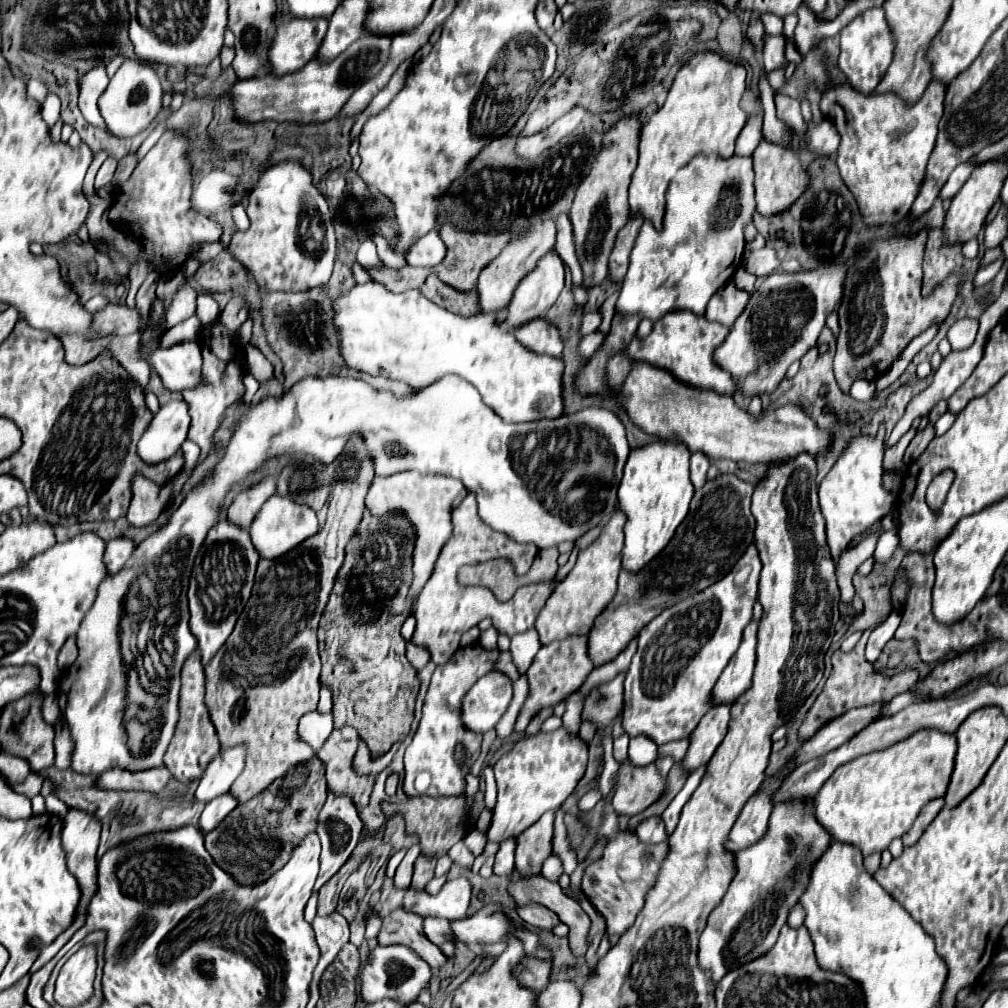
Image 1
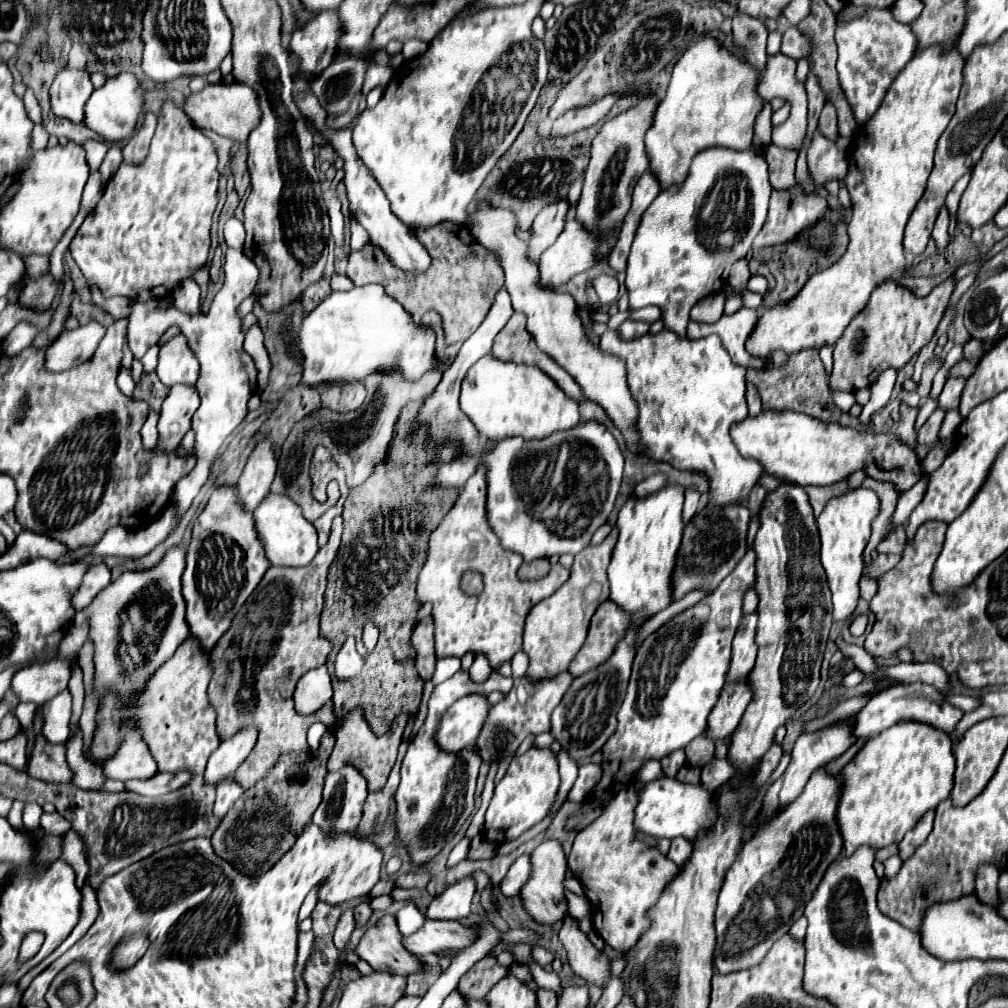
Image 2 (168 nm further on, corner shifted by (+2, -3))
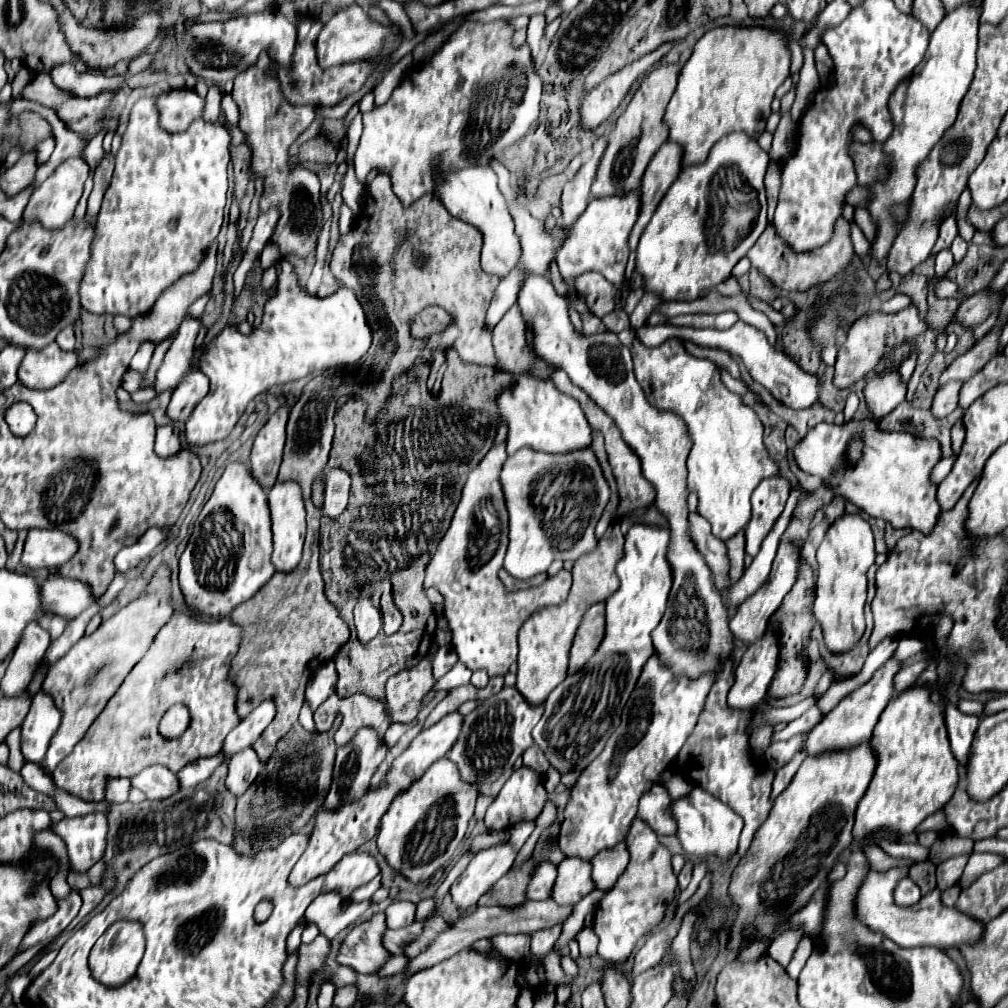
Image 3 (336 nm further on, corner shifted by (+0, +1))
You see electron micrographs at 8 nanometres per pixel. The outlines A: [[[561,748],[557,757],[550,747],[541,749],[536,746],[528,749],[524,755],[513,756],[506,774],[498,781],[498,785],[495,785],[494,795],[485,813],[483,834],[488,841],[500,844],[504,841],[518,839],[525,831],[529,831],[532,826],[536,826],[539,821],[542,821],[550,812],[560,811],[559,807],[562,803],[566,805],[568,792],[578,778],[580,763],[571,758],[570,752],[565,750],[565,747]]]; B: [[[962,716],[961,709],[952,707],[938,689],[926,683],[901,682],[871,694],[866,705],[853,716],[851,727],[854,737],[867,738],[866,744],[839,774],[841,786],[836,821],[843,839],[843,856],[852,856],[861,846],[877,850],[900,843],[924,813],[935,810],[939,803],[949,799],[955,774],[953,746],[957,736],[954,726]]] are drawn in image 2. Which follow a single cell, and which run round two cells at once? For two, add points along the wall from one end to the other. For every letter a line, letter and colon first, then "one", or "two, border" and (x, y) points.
A: two, border (557, 757), (560, 783), (556, 800), (552, 805), (553, 810)
B: two, border (867, 738), (882, 732), (895, 723), (914, 720), (940, 728), (954, 739)

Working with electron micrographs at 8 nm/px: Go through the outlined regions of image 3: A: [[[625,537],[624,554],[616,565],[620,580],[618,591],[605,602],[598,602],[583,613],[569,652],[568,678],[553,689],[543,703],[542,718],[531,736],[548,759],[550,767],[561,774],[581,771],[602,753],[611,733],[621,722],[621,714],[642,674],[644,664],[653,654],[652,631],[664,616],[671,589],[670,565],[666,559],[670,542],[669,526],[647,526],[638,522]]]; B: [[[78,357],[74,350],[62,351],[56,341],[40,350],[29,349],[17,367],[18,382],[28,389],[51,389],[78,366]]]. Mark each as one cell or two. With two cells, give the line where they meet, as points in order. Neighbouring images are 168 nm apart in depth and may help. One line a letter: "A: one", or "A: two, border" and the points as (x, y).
A: two, border (605, 602), (604, 630), (598, 646), (580, 669), (568, 675)
B: one

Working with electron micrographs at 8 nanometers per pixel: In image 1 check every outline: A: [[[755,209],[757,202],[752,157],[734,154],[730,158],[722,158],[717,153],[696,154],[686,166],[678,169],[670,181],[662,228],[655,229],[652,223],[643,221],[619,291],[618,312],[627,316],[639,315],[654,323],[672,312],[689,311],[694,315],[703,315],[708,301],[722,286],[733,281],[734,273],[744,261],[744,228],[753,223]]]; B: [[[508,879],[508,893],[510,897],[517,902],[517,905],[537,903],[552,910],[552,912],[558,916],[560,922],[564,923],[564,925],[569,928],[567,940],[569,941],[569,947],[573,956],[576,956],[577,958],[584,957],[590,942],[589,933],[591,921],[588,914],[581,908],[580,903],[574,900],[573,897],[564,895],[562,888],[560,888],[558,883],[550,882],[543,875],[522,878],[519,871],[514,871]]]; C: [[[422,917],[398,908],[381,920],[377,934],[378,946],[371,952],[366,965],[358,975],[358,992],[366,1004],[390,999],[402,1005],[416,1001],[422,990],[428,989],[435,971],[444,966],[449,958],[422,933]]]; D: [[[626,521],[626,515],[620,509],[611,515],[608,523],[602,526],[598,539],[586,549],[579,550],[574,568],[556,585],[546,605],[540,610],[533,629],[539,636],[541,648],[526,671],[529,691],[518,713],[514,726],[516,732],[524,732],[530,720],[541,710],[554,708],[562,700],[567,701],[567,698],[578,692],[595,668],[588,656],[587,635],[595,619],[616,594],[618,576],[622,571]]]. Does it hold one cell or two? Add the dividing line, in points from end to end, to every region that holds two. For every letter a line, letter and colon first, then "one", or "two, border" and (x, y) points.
A: one
B: one
C: two, border (378, 945), (402, 944), (408, 946), (435, 970)
D: two, border (586, 635), (569, 635), (561, 640), (554, 640), (541, 646)

